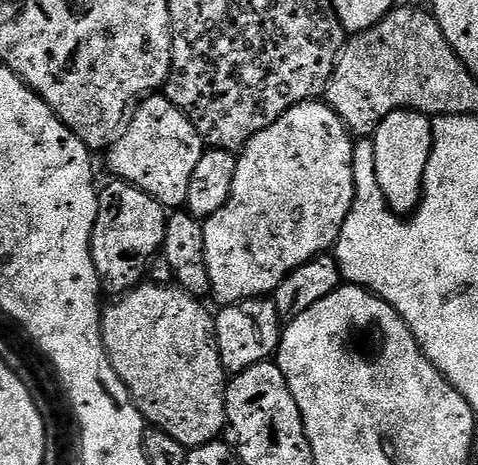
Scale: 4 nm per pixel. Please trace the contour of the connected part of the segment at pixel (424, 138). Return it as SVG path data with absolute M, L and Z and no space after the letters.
M397 110L384 116L372 139L376 154L376 180L387 207L399 216L413 214L422 199L424 172L428 168L428 156L434 147L433 121L415 110Z

